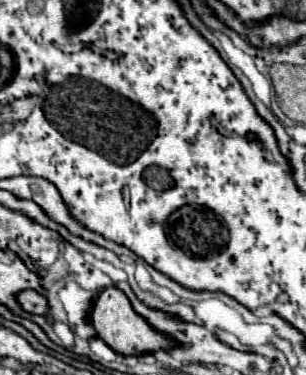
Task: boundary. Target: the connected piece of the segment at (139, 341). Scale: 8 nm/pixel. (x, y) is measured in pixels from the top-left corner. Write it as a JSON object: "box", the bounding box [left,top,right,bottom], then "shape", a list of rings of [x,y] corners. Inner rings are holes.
{"box":[89,286,175,356],"shape":[[[109,286],[97,294],[97,298],[93,300],[93,308],[89,312],[89,322],[95,328],[97,338],[101,338],[111,350],[115,350],[117,354],[123,354],[123,356],[131,356],[131,354],[139,356],[139,354],[163,350],[163,348],[169,348],[175,344],[171,338],[153,330],[139,314],[135,314],[127,296],[115,286]]]}

